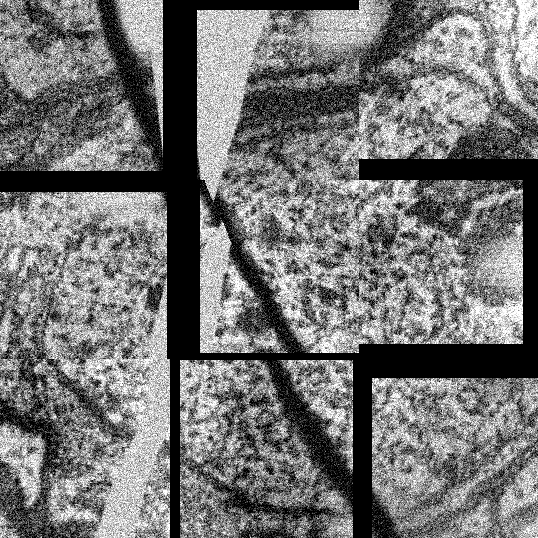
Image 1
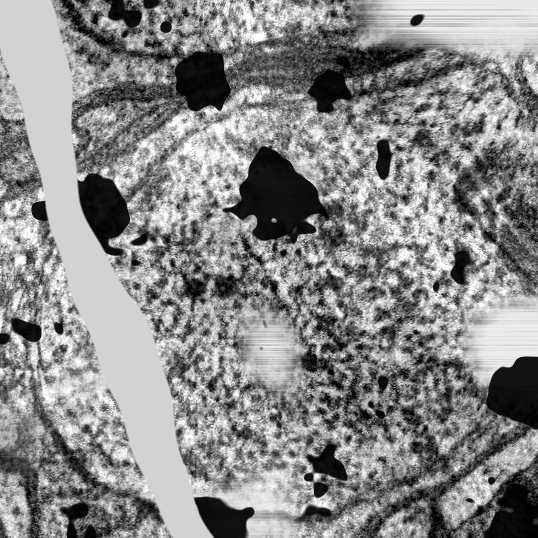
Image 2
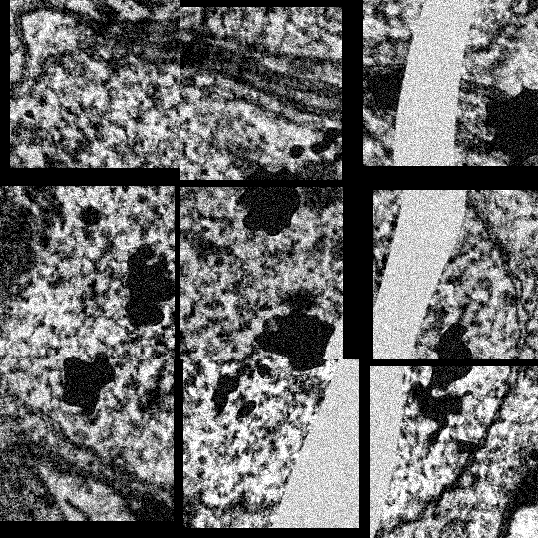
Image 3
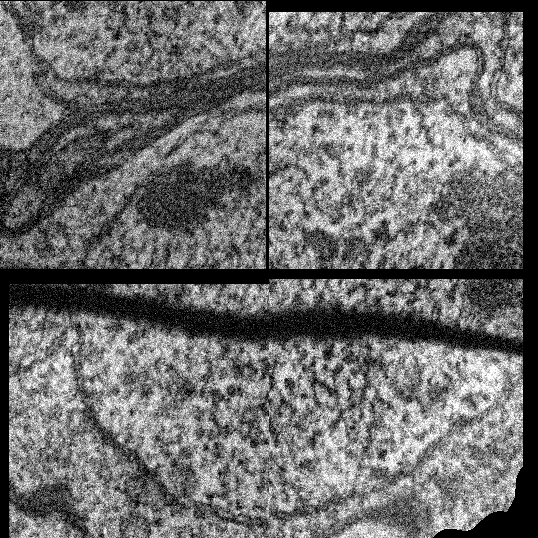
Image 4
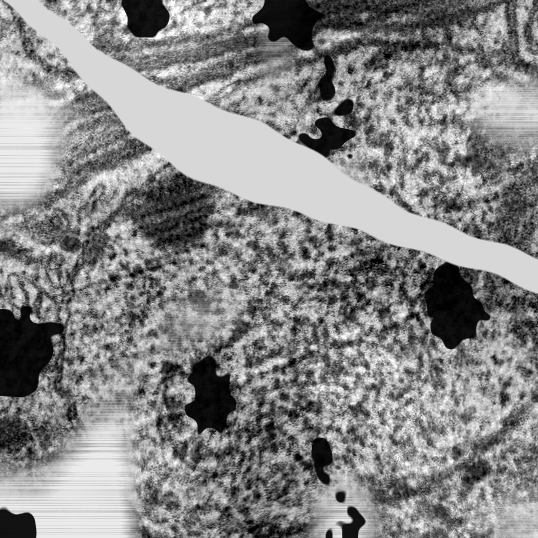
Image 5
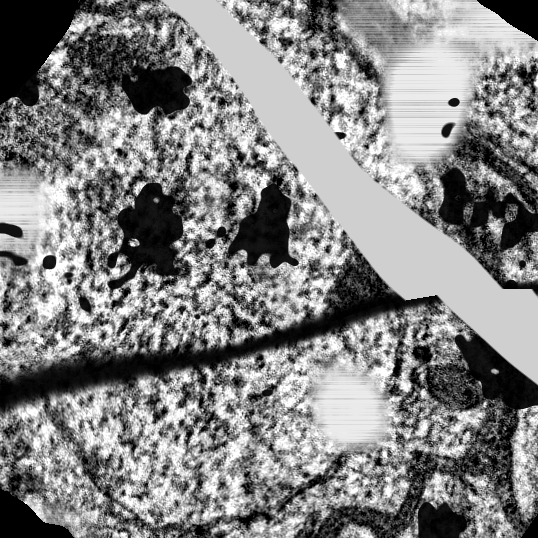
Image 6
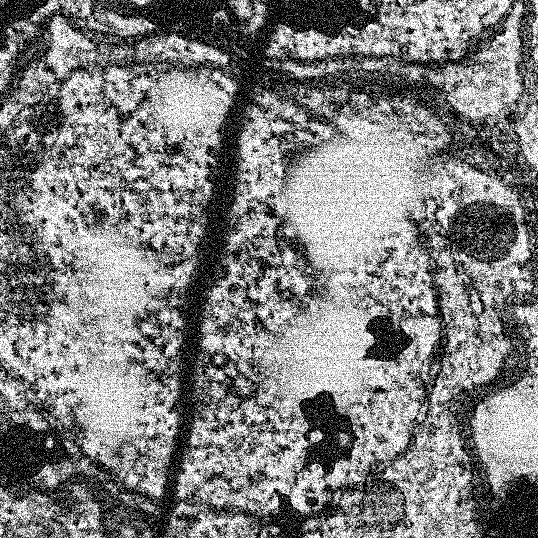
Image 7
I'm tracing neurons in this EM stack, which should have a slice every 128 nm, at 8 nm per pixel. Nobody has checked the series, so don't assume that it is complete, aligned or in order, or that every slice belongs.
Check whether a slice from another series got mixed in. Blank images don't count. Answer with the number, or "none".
none

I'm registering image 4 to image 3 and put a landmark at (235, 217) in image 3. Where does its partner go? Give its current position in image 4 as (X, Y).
(257, 239)

